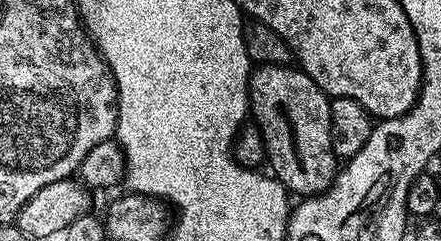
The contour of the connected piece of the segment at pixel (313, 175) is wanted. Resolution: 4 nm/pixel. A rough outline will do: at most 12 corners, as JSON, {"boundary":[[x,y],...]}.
{"boundary":[[299,68],[253,73],[250,114],[293,195],[336,180],[329,95]]}

